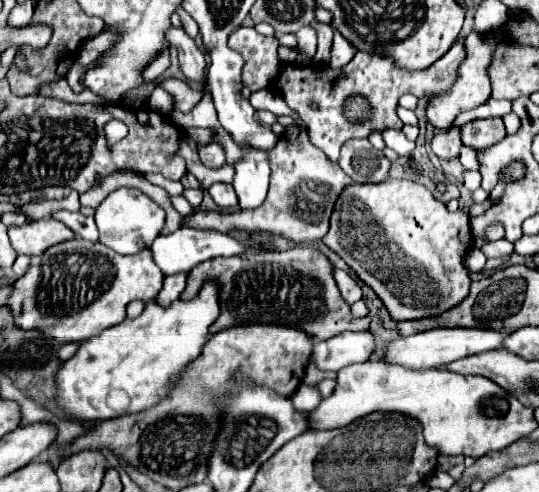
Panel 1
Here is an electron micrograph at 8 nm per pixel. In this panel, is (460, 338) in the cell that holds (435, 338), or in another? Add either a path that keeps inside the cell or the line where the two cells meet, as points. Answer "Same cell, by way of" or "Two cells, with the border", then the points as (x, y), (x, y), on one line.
Same cell, by way of (447, 341)

